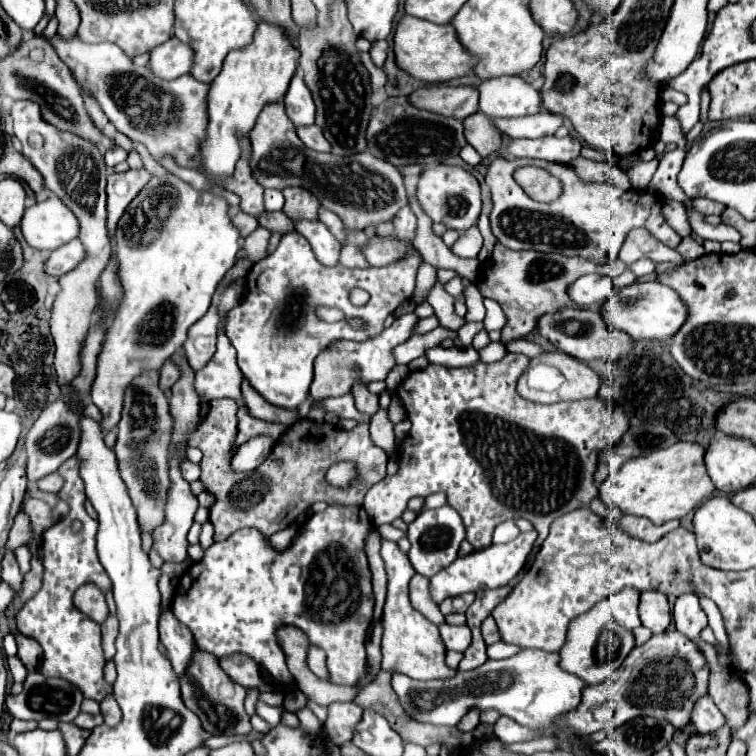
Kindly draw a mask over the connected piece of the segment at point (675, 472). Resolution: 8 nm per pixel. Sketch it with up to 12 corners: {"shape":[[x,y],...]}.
{"shape":[[676,442],[600,484],[612,510],[660,526],[712,496],[704,446]]}

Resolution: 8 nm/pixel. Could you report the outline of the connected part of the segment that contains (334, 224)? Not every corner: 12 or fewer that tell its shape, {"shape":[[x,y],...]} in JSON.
{"shape":[[320,208],[320,222],[344,246],[346,232],[340,218],[334,212]]}

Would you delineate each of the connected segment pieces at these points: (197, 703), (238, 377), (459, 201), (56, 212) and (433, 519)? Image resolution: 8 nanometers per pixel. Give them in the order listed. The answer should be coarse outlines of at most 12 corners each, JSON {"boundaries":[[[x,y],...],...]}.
{"boundaries":[[[196,648],[180,676],[186,708],[210,734],[252,734],[246,688]],[[218,326],[216,354],[196,372],[196,392],[206,400],[240,400],[244,374]],[[462,166],[422,170],[416,200],[434,222],[464,232],[482,208]],[[56,196],[26,208],[20,228],[52,252],[78,236],[76,216]],[[454,508],[420,510],[408,558],[430,578],[458,558],[466,530]]]}

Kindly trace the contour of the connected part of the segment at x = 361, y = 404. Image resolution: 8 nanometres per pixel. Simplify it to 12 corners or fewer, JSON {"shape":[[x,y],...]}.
{"shape":[[356,384],[350,392],[356,408],[366,414],[378,410],[378,394],[366,384]]}

